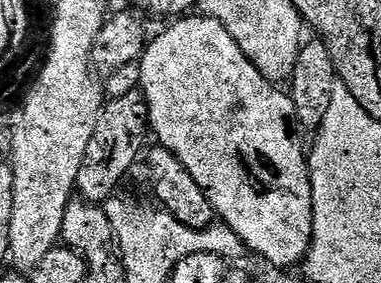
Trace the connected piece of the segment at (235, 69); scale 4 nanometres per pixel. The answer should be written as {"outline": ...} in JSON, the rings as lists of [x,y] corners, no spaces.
{"outline":[[[182,16],[171,21],[167,25],[170,27],[163,34],[158,34],[155,38],[153,35],[149,39],[148,45],[140,55],[140,80],[142,81],[140,89],[143,96],[146,97],[146,107],[150,113],[150,130],[153,137],[154,134],[158,137],[155,138],[157,145],[168,148],[168,152],[176,155],[180,164],[184,164],[184,168],[188,168],[188,172],[192,172],[192,180],[196,180],[196,184],[200,184],[200,188],[208,196],[215,215],[228,228],[232,228],[232,232],[236,232],[236,236],[240,236],[240,240],[246,243],[251,255],[259,254],[264,261],[271,262],[274,266],[297,267],[306,257],[310,247],[314,213],[312,212],[312,184],[310,183],[308,150],[307,147],[302,147],[302,138],[298,135],[300,125],[291,95],[285,89],[282,91],[281,85],[271,82],[255,68],[252,60],[248,60],[248,56],[244,56],[244,52],[240,52],[240,44],[236,44],[236,40],[232,40],[228,28],[224,28],[224,24],[220,24],[220,20],[205,16],[194,17]]]}

